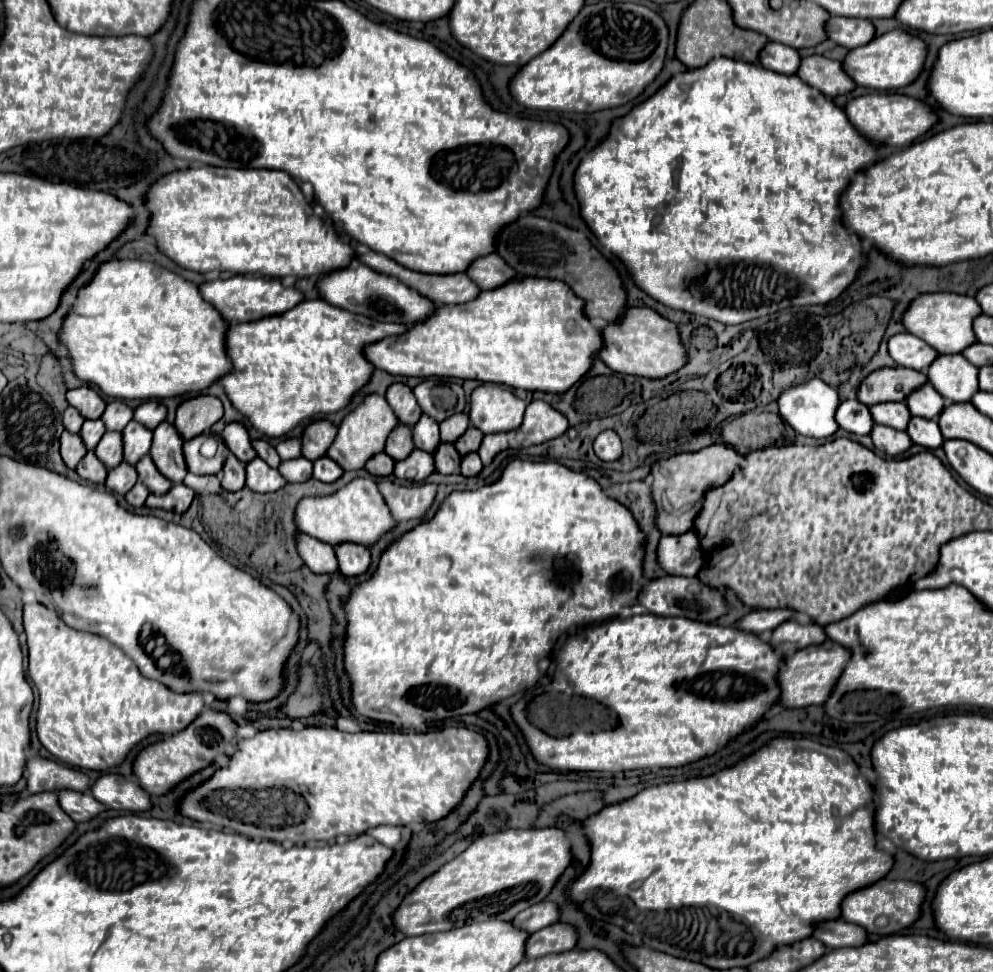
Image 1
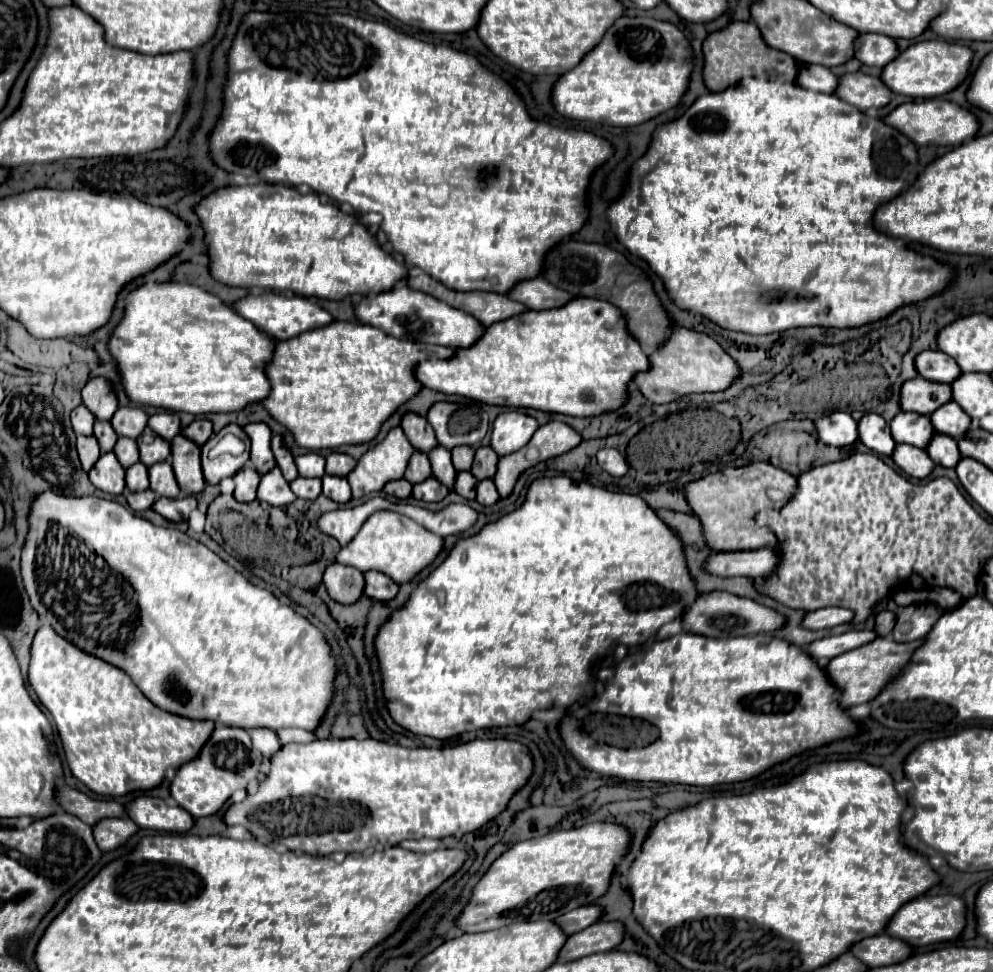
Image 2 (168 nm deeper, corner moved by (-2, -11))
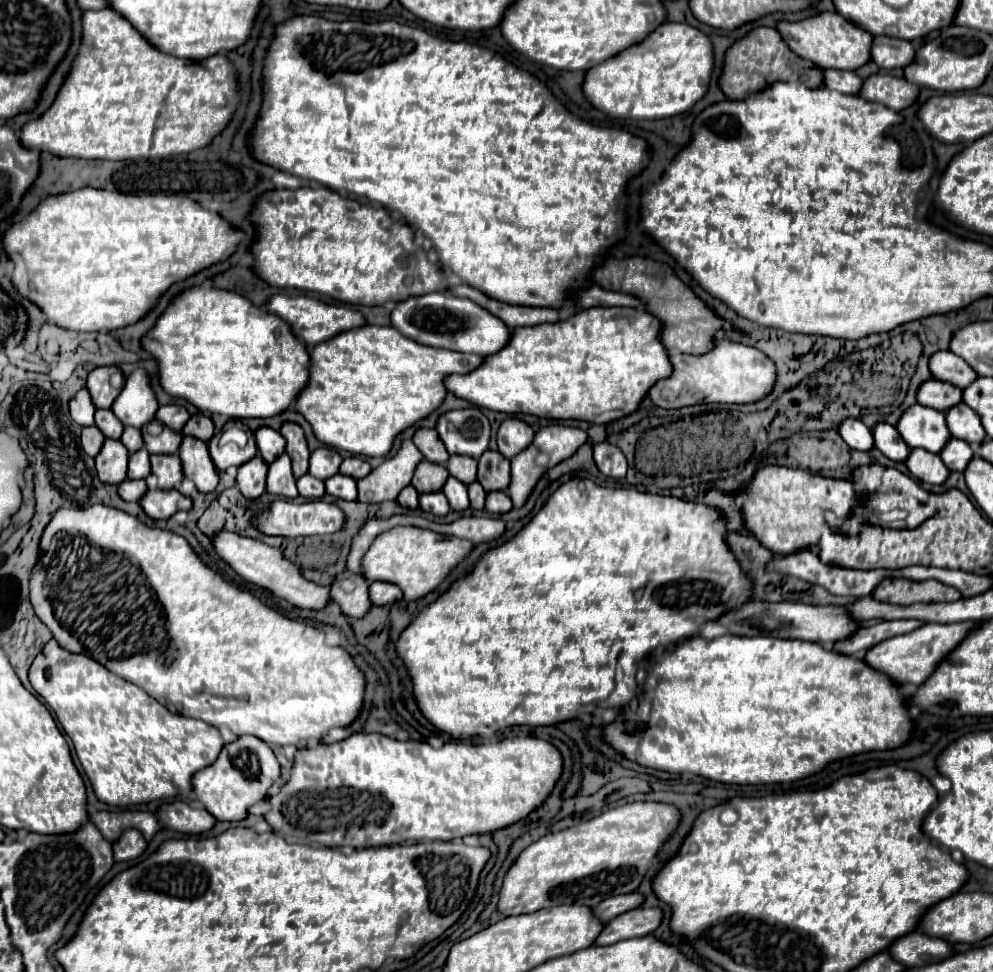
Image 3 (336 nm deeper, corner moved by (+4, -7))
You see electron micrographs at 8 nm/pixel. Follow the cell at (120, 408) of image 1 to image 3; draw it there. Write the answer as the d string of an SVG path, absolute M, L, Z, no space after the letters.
M134 369L126 379L124 391L118 395L112 407L114 415L132 427L142 427L154 419L158 411L158 399L152 389L150 375L144 369Z

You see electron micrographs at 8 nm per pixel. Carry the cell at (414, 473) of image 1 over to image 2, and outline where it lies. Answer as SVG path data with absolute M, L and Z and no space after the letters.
M428 477L422 483L416 483L412 487L412 497L424 499L426 503L442 501L446 495L448 495L448 487L444 487L444 483L440 483L436 477Z

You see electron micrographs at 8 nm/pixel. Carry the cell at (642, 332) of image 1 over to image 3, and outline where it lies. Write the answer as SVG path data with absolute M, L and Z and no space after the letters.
M718 339L714 349L706 355L670 355L674 363L674 375L658 381L650 389L650 399L664 409L682 409L698 403L728 403L748 405L762 401L772 393L776 385L776 365L756 347Z

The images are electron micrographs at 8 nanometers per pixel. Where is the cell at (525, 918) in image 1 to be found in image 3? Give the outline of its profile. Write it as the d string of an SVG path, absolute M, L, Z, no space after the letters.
M628 893L628 895L618 895L618 897L610 897L604 903L600 903L598 907L594 907L594 913L602 919L602 921L610 921L626 911L638 909L644 903L644 895L640 893Z

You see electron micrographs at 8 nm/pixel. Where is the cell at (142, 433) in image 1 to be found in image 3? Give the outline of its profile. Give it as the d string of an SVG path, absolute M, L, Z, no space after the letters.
M146 425L142 427L142 435L144 435L144 443L146 443L148 453L166 453L166 455L178 453L178 447L184 437L182 433L176 433L168 427L164 427L162 433L158 433L158 435L150 435Z

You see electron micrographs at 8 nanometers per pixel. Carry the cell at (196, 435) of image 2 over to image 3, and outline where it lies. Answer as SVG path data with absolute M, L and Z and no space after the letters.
M194 415L190 417L190 421L184 425L182 429L184 435L192 435L196 439L202 439L202 441L210 441L212 435L214 435L214 423L208 415Z

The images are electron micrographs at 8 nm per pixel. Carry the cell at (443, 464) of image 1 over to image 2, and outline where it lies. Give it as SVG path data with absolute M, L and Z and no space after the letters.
M458 471L456 481L454 481L454 491L464 499L474 499L476 497L476 479L468 471Z

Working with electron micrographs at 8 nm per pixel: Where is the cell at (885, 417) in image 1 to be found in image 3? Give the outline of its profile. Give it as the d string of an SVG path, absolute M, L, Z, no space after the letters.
M918 403L906 409L896 429L912 449L920 447L932 453L940 453L952 439L952 433L946 425L946 415L938 409L924 407Z

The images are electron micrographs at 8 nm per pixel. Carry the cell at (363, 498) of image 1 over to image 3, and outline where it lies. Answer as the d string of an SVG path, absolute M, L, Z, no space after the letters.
M394 527L392 531L382 533L372 547L368 549L362 565L368 581L386 581L402 589L406 601L418 601L430 591L438 589L448 573L460 565L470 551L474 549L472 541L438 535L428 529L418 527Z

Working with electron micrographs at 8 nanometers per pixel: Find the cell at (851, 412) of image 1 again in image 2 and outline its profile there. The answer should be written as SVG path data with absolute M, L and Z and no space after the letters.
M864 413L858 421L858 439L872 451L892 455L894 439L888 431L888 423L876 413Z

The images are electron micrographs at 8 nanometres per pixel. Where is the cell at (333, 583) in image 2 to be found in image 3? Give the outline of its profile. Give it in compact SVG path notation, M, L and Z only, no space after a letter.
M358 575L354 577L354 593L346 593L340 587L340 579L342 577L338 577L334 581L334 585L332 585L332 599L340 605L344 615L356 617L356 619L364 617L370 611L370 607L372 607L372 601L368 597L368 583L366 583L366 579L358 577Z

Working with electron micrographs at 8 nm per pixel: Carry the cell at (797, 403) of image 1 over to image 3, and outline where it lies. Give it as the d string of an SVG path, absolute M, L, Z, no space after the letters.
M846 419L840 425L838 433L850 445L850 449L858 449L858 451L874 449L874 437L872 437L870 429L860 419Z

